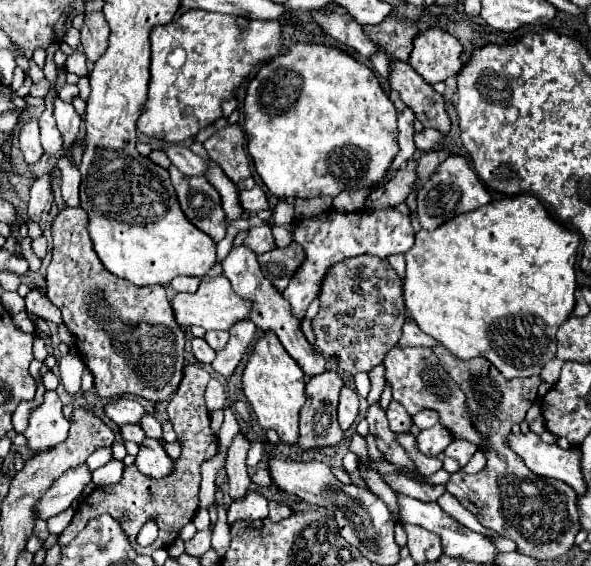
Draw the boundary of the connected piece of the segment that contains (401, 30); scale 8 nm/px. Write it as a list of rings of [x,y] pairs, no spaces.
[[[387,16],[381,24],[375,26],[365,26],[365,36],[385,48],[385,52],[401,62],[409,60],[411,52],[411,42],[417,36],[419,28],[417,24],[405,24],[393,16]]]

